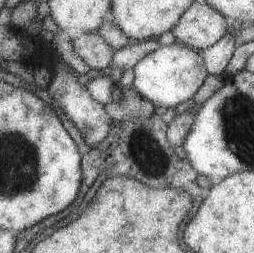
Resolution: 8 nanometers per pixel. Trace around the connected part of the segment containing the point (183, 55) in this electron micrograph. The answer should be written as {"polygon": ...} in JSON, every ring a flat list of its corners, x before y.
{"polygon":[[177,42,167,46,159,46,151,53,145,54,133,66,133,81,131,85,136,94,147,98,153,107,182,108,191,102,192,96,206,78,207,70,204,68,200,52,189,49]]}

